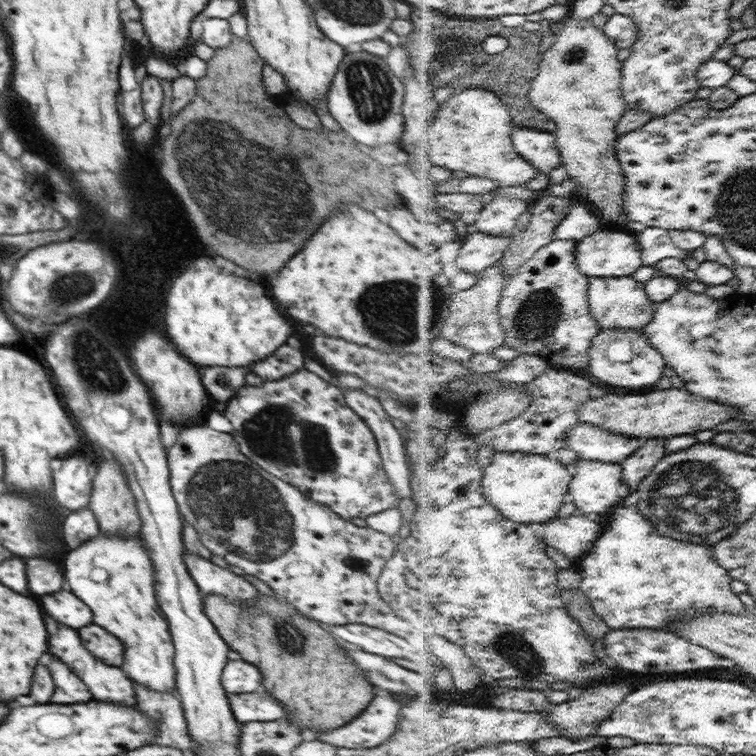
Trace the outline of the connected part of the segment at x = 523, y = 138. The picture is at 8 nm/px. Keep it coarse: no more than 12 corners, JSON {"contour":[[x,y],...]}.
{"contour":[[516,125],[518,152],[542,173],[563,166],[556,133]]}

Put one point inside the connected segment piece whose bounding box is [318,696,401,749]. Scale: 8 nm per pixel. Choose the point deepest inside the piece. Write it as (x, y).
(378, 722)

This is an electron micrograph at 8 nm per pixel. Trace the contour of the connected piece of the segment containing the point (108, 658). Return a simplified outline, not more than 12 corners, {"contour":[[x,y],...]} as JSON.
{"contour":[[93,622],[79,628],[86,650],[120,666],[124,645]]}

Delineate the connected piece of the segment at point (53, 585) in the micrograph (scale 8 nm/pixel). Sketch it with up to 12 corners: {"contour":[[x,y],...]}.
{"contour":[[32,558],[26,564],[28,588],[36,596],[64,588],[54,562]]}

